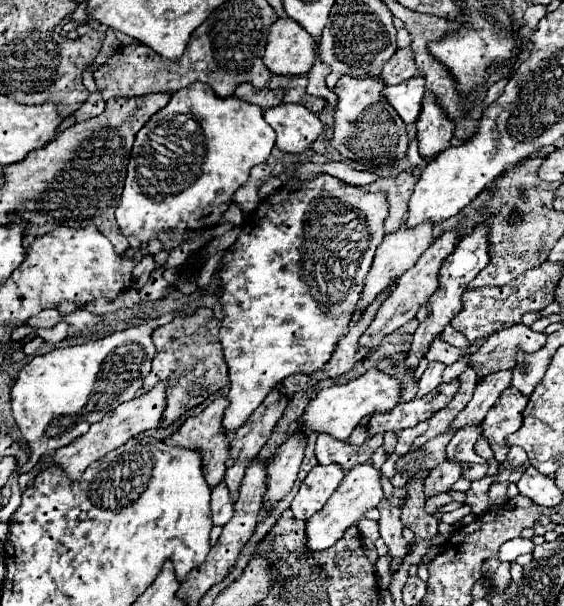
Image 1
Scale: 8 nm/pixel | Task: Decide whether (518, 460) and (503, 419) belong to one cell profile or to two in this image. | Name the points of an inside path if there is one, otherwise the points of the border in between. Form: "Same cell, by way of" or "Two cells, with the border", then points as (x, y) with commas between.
Two cells, with the border (505, 463), (509, 452), (509, 447)

